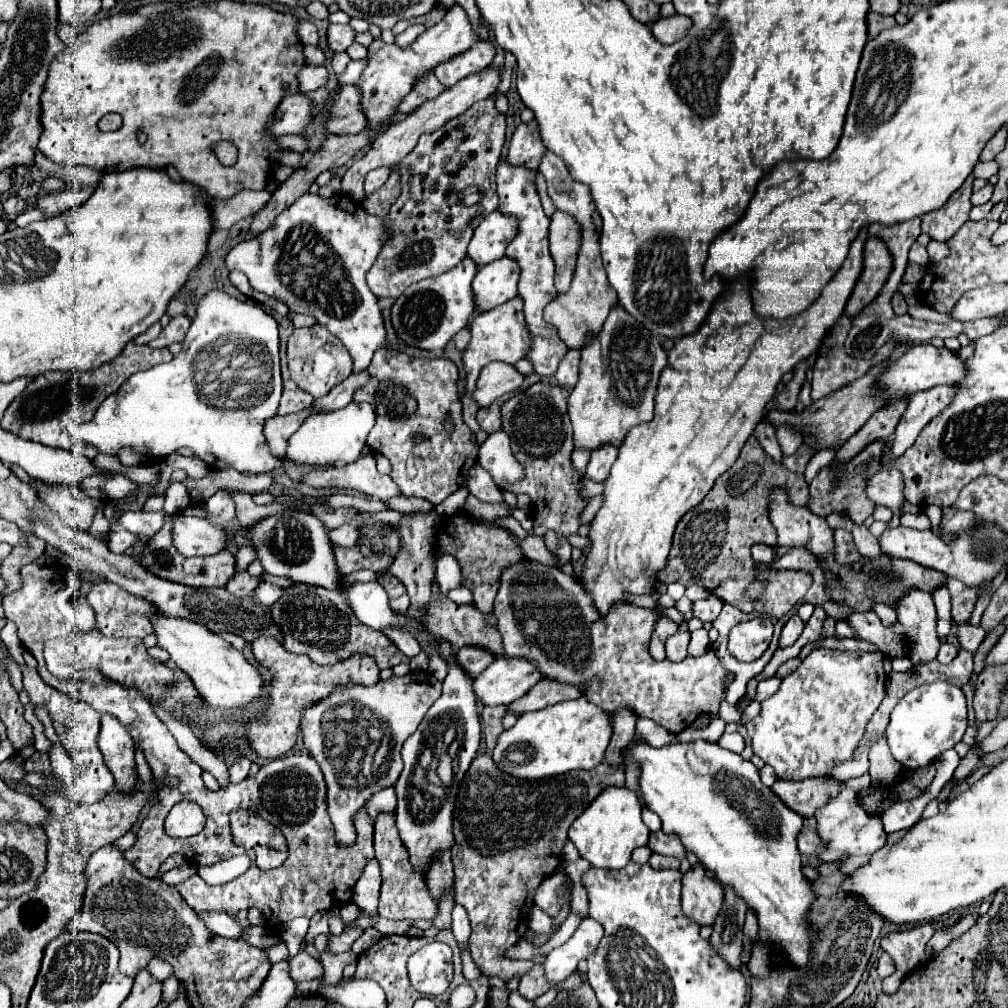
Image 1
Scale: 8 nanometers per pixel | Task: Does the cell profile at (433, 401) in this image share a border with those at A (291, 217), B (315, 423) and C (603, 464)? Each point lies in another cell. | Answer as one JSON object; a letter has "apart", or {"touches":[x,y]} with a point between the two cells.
{"A":{"touches":[373,355]},"B":{"touches":[374,418]},"C":"apart"}

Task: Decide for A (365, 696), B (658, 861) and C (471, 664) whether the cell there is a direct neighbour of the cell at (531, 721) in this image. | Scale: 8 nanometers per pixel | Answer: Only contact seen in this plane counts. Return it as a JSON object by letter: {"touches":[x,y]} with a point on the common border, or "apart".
{"A":"apart","B":"apart","C":"apart"}

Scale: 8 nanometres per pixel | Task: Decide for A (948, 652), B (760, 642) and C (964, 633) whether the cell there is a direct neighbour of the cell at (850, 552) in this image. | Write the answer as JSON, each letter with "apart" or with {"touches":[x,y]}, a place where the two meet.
{"A":"apart","B":"apart","C":"apart"}

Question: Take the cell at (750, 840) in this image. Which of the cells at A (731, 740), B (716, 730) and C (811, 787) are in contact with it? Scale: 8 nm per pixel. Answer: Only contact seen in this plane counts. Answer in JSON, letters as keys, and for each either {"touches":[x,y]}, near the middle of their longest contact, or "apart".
{"A":{"touches":[728,749]},"B":{"touches":[699,739]},"C":{"touches":[785,804]}}

